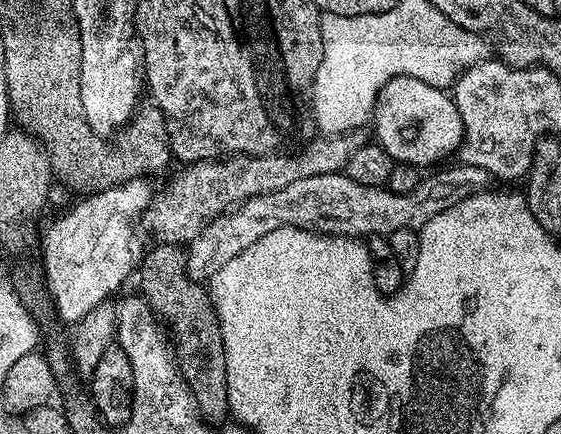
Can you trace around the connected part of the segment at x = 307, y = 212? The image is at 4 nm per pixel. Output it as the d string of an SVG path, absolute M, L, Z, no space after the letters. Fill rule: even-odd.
M459 162L458 167L446 167L435 175L427 174L412 189L412 193L391 193L385 187L369 187L352 181L345 173L336 175L321 175L320 177L304 177L300 181L292 181L292 185L284 185L284 189L276 189L276 193L264 193L260 197L252 197L248 201L239 203L232 209L232 217L226 214L217 215L202 231L206 235L216 237L214 245L214 265L217 271L224 269L232 257L244 253L248 245L256 245L260 237L268 237L281 227L295 227L301 231L313 231L319 235L345 236L347 239L362 239L373 235L389 237L396 233L396 229L412 229L419 232L423 225L432 221L436 213L444 213L444 209L452 209L460 201L472 197L476 193L487 190L491 186L492 176L476 165Z

